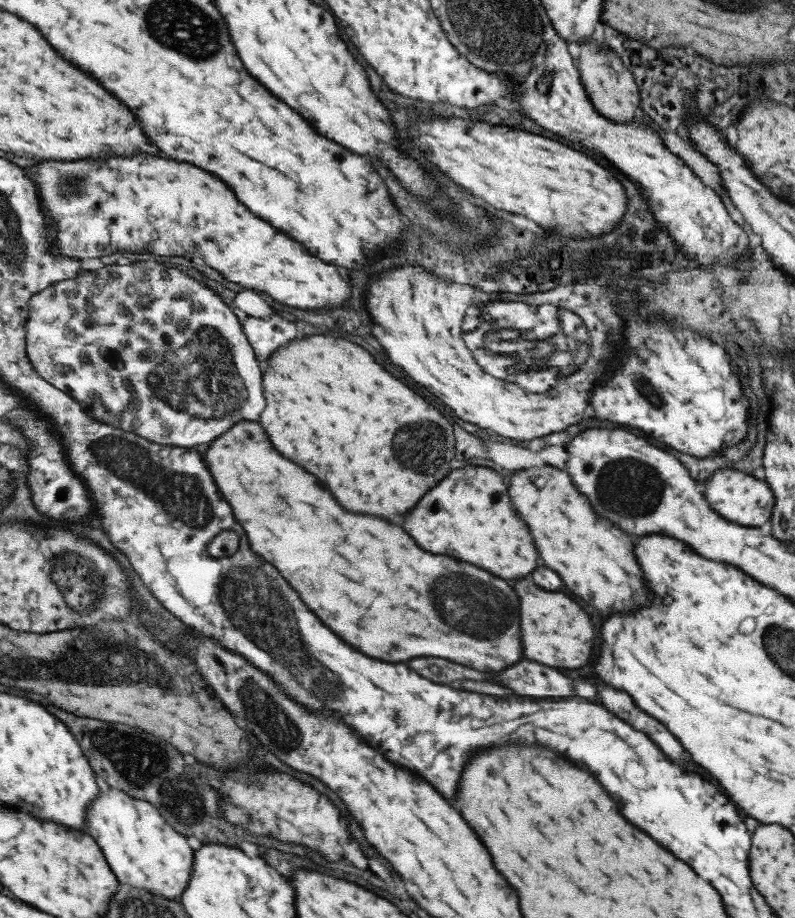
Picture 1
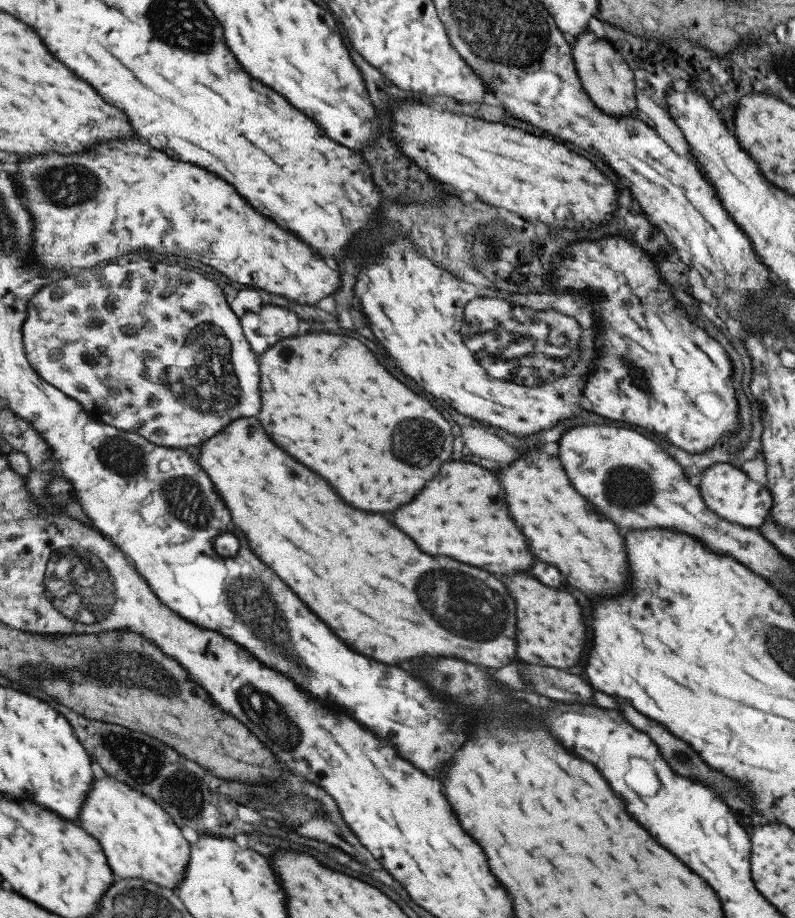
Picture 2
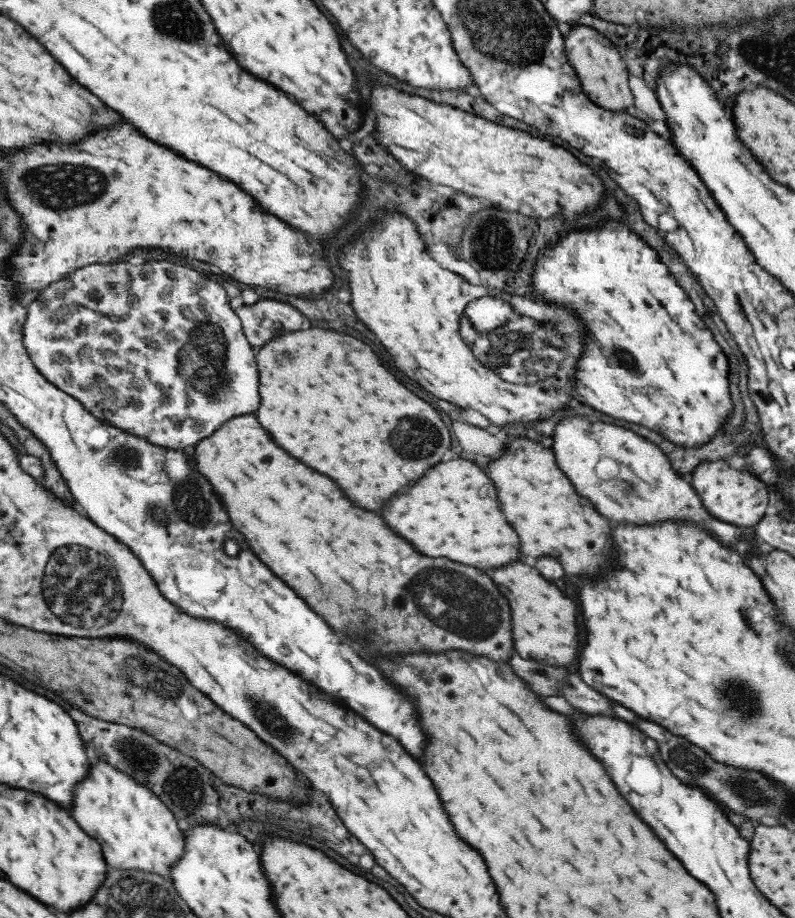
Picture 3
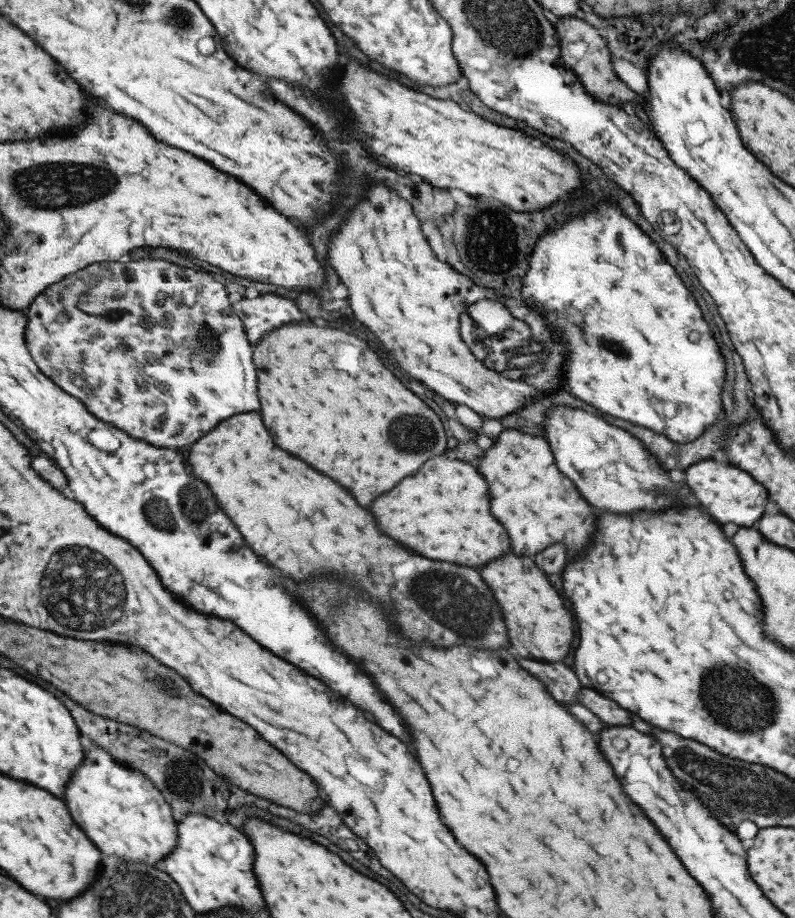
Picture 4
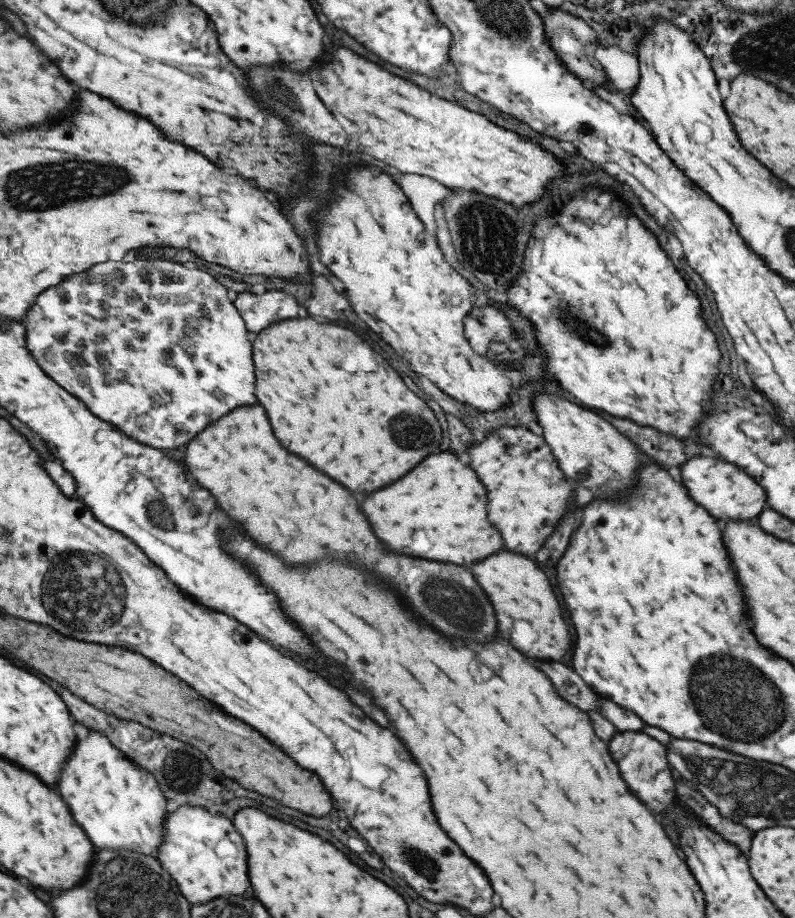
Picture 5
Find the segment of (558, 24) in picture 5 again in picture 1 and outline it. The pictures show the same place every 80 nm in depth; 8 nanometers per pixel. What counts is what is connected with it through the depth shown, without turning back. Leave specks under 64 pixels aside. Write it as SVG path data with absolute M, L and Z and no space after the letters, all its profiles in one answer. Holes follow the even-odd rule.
M593 38L579 42L578 46L580 48L577 59L578 75L593 108L611 122L617 124L631 122L635 110L640 108L640 96L637 85L631 73L623 66L622 60L611 49L597 43Z

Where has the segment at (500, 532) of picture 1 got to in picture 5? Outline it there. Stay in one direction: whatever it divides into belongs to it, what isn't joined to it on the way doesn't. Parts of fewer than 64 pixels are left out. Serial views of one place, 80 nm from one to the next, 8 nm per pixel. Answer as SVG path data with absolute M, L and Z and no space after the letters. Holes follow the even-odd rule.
M447 452L427 456L403 480L367 496L363 512L371 518L377 536L387 548L413 558L473 564L503 546L499 533L485 514L483 485L471 468Z

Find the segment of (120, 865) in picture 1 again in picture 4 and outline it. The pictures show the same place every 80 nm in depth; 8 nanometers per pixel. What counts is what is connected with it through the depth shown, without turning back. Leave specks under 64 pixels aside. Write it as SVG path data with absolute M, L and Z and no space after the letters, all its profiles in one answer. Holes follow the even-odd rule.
M99 744L93 746L86 758L87 762L82 762L83 768L80 766L79 770L76 770L75 780L71 780L71 788L67 788L67 806L71 808L71 816L75 816L75 820L79 820L79 826L87 832L87 836L91 836L91 840L95 840L95 844L99 844L99 848L103 848L103 854L107 854L107 856L119 856L119 858L123 858L123 860L127 860L127 862L134 860L134 862L144 862L145 864L156 866L159 862L162 862L163 858L171 855L179 844L178 824L173 819L171 805L167 802L166 796L155 787L153 780L145 776L144 772L133 770L120 762L115 762L113 756L107 752L107 749L99 747Z

